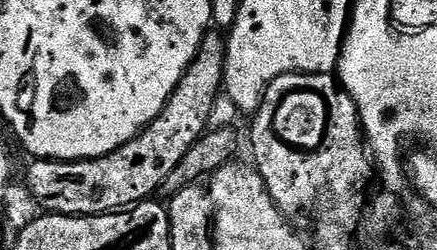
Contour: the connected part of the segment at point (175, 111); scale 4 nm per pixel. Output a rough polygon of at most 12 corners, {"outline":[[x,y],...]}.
{"outline":[[206,36],[163,111],[90,161],[30,160],[38,210],[152,198],[210,128],[226,46]]}

